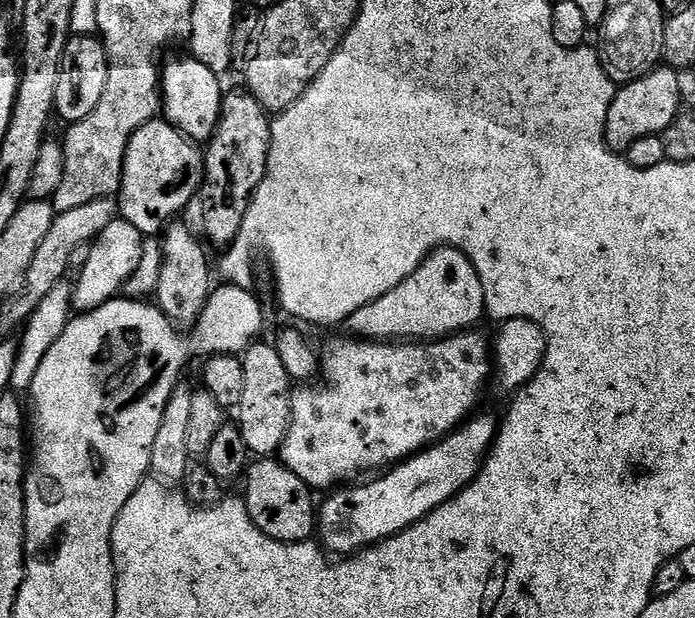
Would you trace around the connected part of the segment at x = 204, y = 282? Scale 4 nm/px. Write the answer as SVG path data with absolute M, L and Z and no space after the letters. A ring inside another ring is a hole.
M180 223L169 224L163 233L164 266L162 278L158 280L154 293L154 300L160 310L167 313L169 319L177 325L192 326L206 310L208 299L212 297L214 264L213 261L212 264L208 261L208 252L204 249L205 241L199 235L196 237L186 225Z

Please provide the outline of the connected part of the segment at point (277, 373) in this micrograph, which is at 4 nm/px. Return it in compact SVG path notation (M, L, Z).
M264 343L251 344L242 354L246 370L246 391L242 393L242 402L238 409L238 423L242 430L242 438L246 438L249 453L260 458L272 458L283 448L290 426L294 377L286 370L282 354L277 350L275 343Z

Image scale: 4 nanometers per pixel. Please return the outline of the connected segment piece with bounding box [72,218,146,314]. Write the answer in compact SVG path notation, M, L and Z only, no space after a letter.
M117 218L102 230L102 234L96 237L90 250L90 259L86 266L79 269L77 280L74 280L74 293L72 302L77 313L92 312L98 306L102 306L107 300L115 300L124 291L128 279L142 262L142 254L146 237L138 226L130 221Z

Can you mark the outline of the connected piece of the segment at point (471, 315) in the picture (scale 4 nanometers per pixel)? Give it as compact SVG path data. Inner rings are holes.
M445 246L433 248L431 254L424 259L418 270L410 274L390 294L382 294L374 302L362 306L362 310L354 310L352 317L346 321L351 335L365 340L377 342L427 342L443 340L446 336L455 336L457 332L467 332L475 329L480 319L485 319L484 283L480 281L478 270L473 266L472 259L458 248Z

